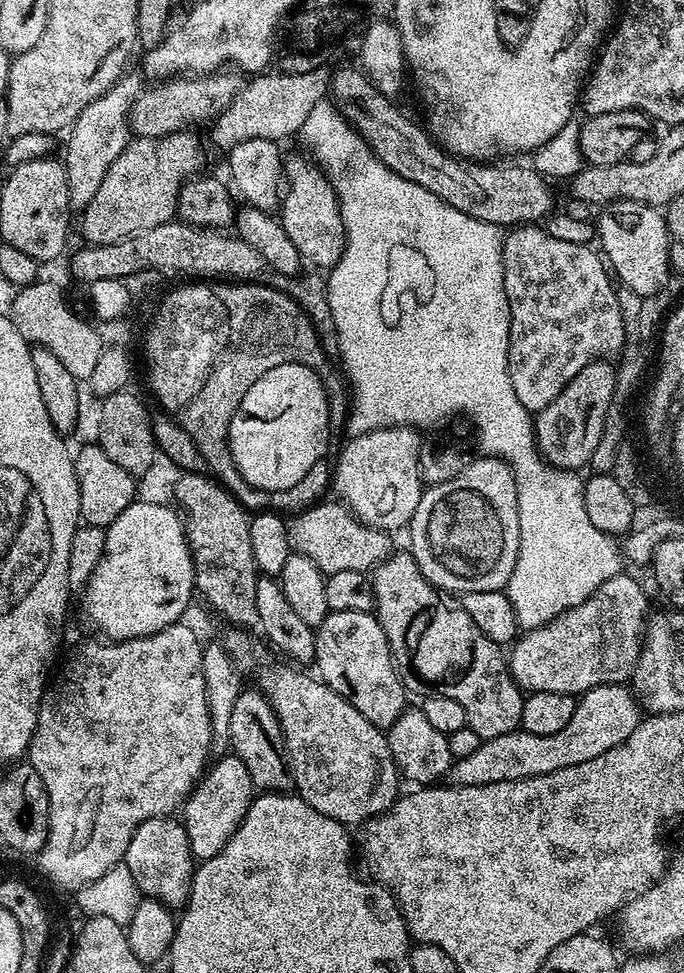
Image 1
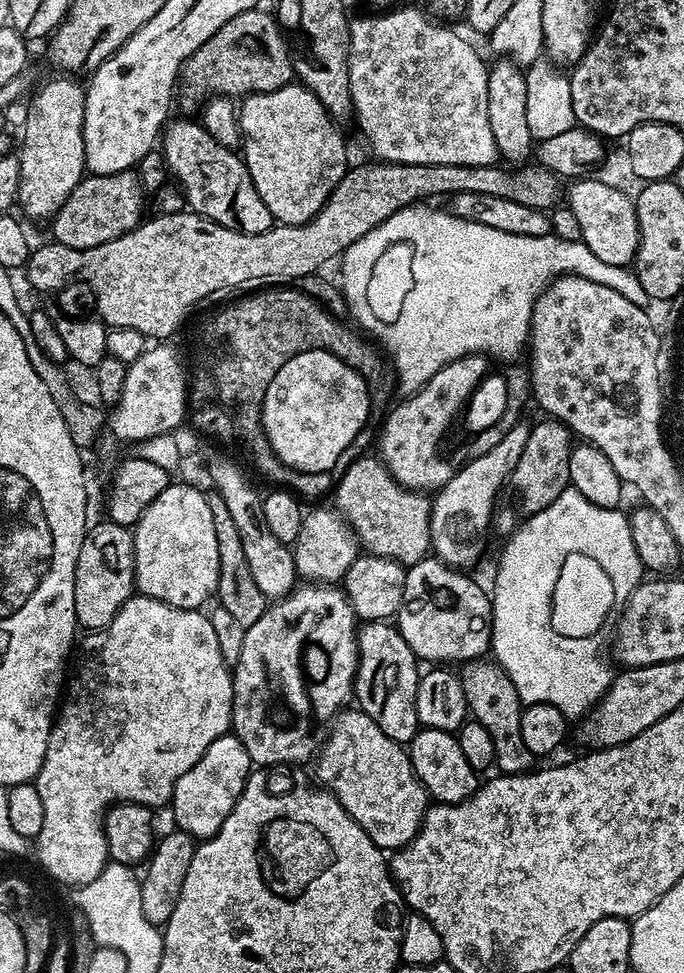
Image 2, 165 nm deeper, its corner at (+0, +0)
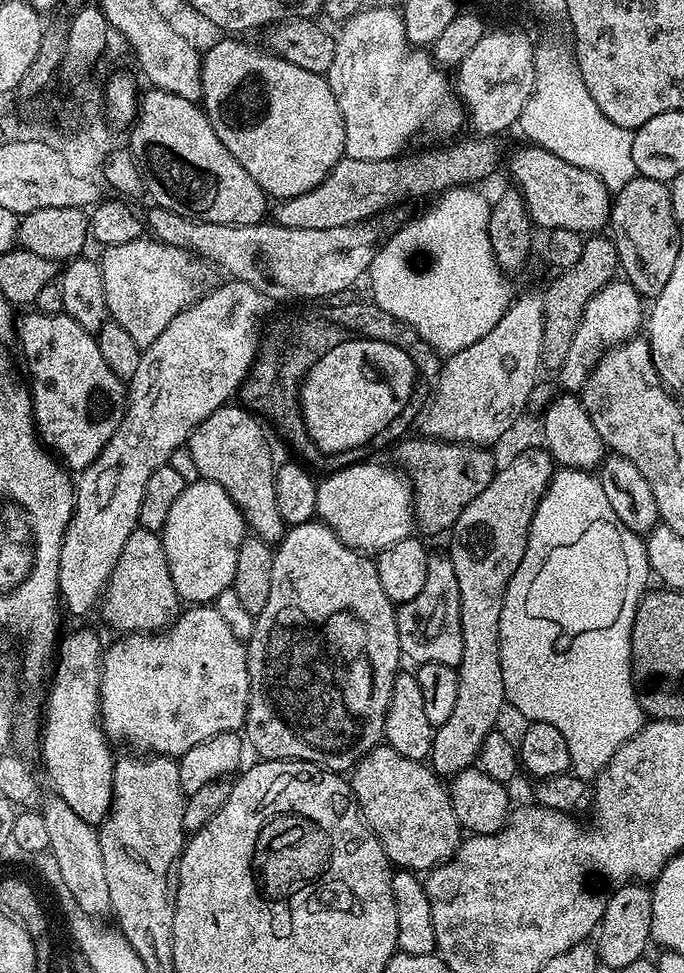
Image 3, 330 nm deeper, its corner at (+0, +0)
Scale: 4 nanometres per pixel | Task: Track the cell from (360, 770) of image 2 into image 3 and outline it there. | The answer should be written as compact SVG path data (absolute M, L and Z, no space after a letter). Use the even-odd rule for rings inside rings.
M377 746L356 763L355 768L351 769L351 776L350 792L356 801L356 806L364 817L365 824L378 838L389 861L397 869L424 874L435 868L437 864L451 860L457 848L460 847L462 829L454 814L454 806L450 806L445 781L437 776L427 763L402 758L398 750L387 746Z

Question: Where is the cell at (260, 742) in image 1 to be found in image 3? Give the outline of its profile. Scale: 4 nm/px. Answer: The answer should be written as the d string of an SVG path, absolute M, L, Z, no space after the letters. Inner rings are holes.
M313 518L304 524L293 524L285 531L272 553L270 598L266 598L266 606L254 618L256 625L252 631L252 637L246 641L250 686L248 687L248 709L242 732L246 737L247 747L249 744L257 752L260 760L305 760L329 772L344 774L355 768L356 763L367 752L374 750L384 740L386 710L390 706L394 682L401 671L400 660L402 661L396 610L397 605L393 604L390 598L386 598L386 592L382 590L382 584L378 582L375 559L356 551L355 548L347 548L330 528L320 523L319 519Z

